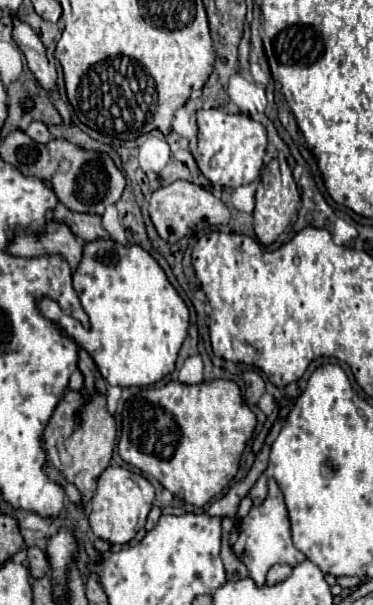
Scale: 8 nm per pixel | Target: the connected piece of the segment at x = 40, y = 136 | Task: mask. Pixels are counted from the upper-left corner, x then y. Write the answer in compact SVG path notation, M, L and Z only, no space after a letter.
M33 121L29 127L27 127L27 131L25 131L33 141L37 141L37 143L47 143L49 139L51 139L51 135L49 135L49 131L47 131L47 125L43 123L43 121Z

